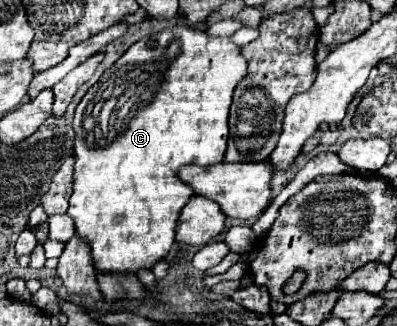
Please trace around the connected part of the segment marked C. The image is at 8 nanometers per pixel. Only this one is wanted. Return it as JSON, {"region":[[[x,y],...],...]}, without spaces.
{"region":[[[172,25],[162,29],[160,33],[148,35],[140,41],[136,41],[104,75],[96,85],[88,89],[88,93],[82,97],[76,113],[74,113],[74,131],[76,131],[76,147],[74,147],[74,181],[72,181],[72,197],[68,215],[74,219],[76,231],[80,237],[86,237],[92,247],[94,267],[98,271],[106,273],[130,273],[136,275],[138,269],[150,269],[156,261],[164,259],[164,255],[170,251],[174,243],[174,225],[178,221],[178,213],[182,205],[194,195],[190,187],[186,187],[182,181],[178,181],[176,171],[180,165],[196,163],[196,165],[214,165],[224,159],[226,141],[228,141],[228,113],[232,105],[232,95],[238,85],[238,81],[246,79],[248,75],[248,61],[242,55],[242,47],[236,45],[230,37],[210,37],[206,31],[188,27],[188,25]]]}

